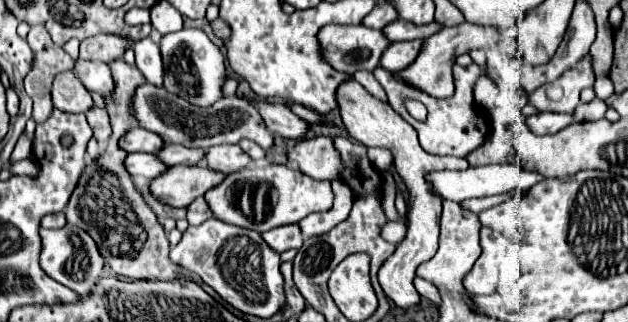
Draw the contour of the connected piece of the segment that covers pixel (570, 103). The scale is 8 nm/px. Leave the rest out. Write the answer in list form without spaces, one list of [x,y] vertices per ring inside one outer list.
[[[587,55],[559,79],[535,89],[529,95],[529,103],[539,111],[573,115],[575,107],[579,105],[579,93],[585,87],[593,87],[593,83],[595,75],[591,71],[591,57]]]

